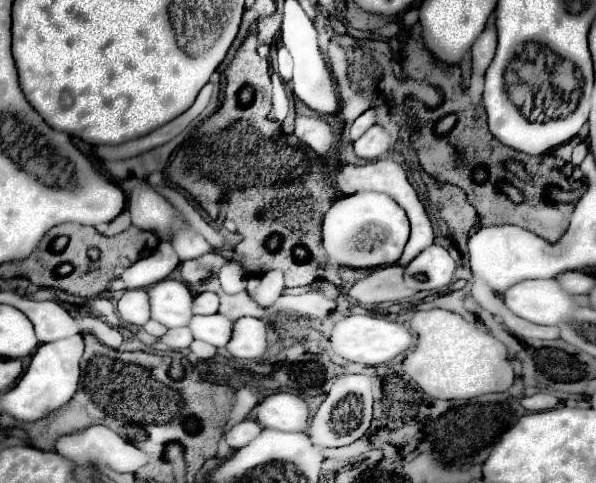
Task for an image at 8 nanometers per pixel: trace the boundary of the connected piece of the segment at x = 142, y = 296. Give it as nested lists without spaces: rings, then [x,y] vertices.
[[[125,290],[117,308],[127,324],[143,326],[149,320],[149,296],[145,290]]]

